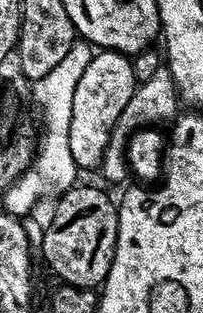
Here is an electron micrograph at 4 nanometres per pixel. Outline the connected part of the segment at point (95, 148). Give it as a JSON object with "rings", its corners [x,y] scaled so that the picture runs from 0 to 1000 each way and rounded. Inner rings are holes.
{"rings":[[[512,157],[463,173],[448,208],[429,208],[409,246],[389,246],[389,272],[369,272],[369,310],[350,335],[330,489],[369,502],[369,527],[389,540],[493,537],[527,463],[547,450],[547,425],[567,412],[567,387],[586,387],[586,361],[606,361],[626,323],[645,323],[645,297],[670,284],[680,262],[640,179]]]}

